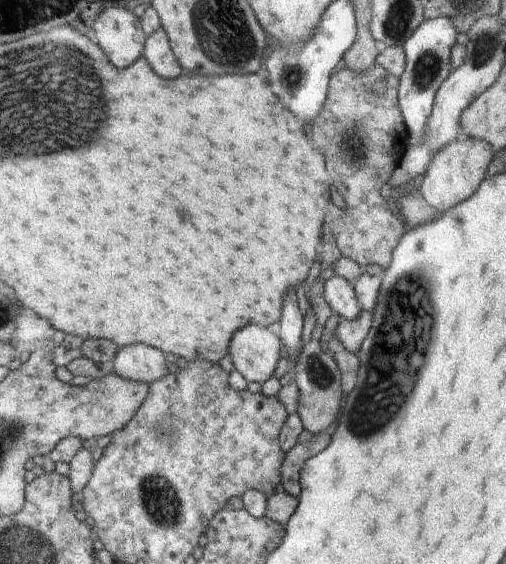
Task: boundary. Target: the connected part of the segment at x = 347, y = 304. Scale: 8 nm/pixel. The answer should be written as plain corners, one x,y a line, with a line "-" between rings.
335,275
325,282
325,301
333,313
345,320
359,318
362,311
354,292
354,286
341,276

